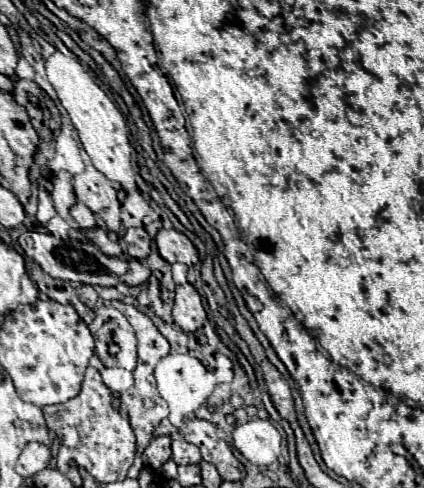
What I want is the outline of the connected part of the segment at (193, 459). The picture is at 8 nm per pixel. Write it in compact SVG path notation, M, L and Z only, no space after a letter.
M174 439L172 441L172 461L176 465L190 465L190 463L200 463L200 451L196 445L186 443L184 439Z

